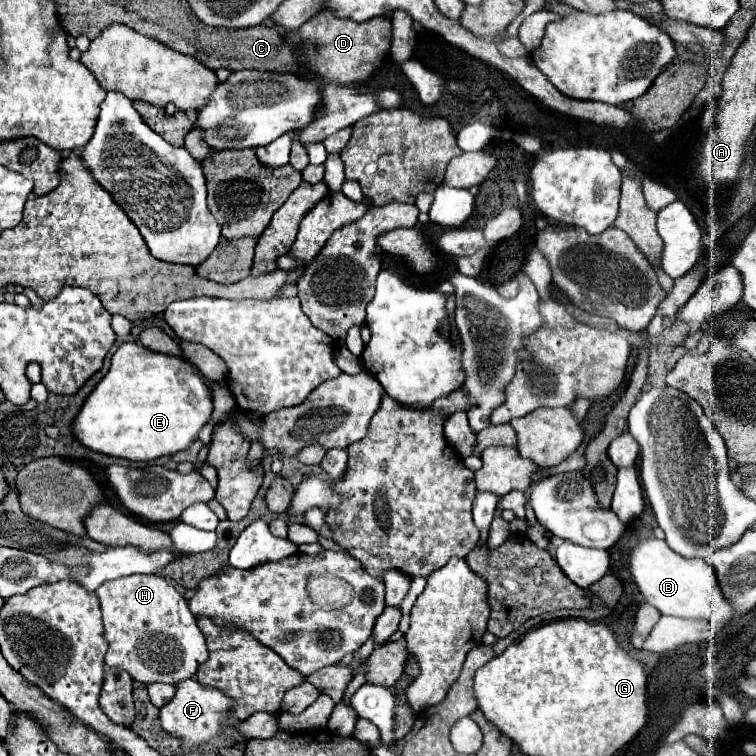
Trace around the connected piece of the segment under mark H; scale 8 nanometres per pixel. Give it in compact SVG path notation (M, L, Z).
M128 575L120 579L112 579L102 583L96 589L96 595L102 605L102 617L104 617L104 637L108 641L108 653L106 653L106 665L120 667L132 675L134 681L140 681L144 685L152 683L180 683L190 679L198 667L208 659L208 649L202 631L198 629L196 617L188 609L188 601L174 589L170 581L158 575Z

